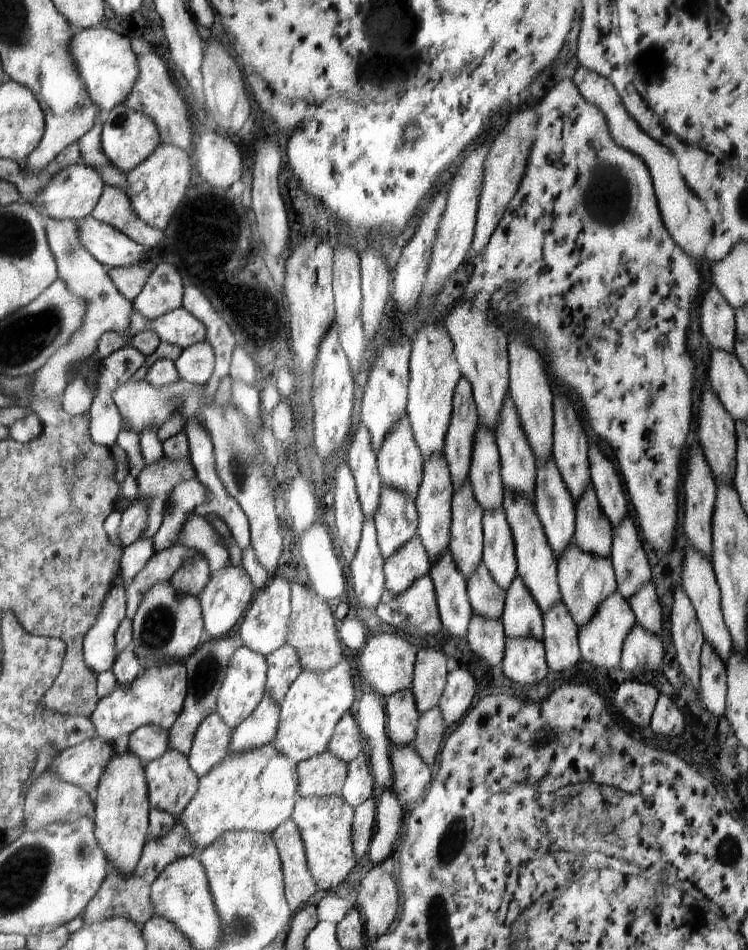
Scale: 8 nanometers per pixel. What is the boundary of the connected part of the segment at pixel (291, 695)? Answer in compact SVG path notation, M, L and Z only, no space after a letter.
M348 660L325 673L304 669L279 704L281 725L272 746L296 764L325 753L336 724L348 713L352 702L354 702L354 684Z

